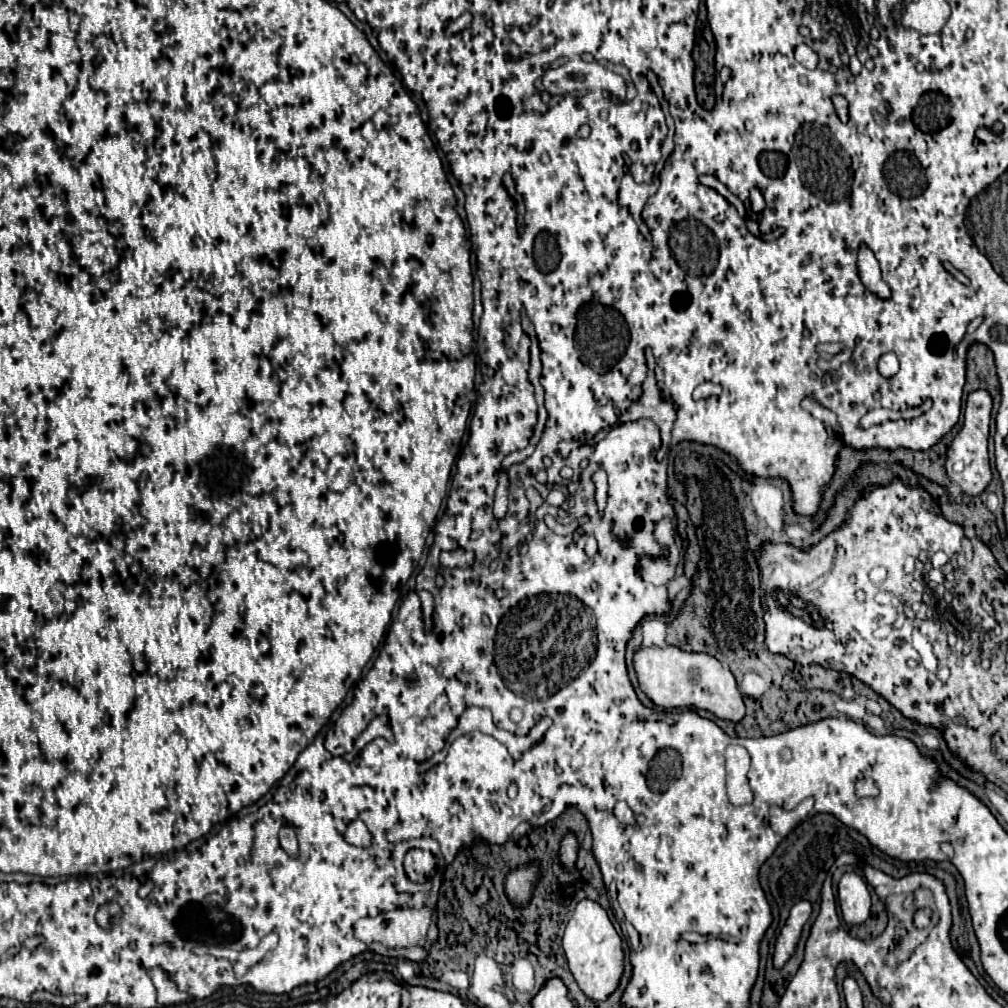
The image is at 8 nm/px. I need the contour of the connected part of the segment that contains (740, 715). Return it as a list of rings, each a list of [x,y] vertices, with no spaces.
[[[644,647],[634,655],[634,667],[638,675],[640,689],[664,709],[704,709],[726,721],[742,721],[746,715],[746,705],[738,691],[732,671],[722,665],[716,657],[706,653],[686,653],[678,647],[652,649]]]

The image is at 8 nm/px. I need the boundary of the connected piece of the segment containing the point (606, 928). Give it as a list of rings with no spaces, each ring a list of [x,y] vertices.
[[[580,901],[572,919],[570,927],[566,927],[564,937],[562,937],[562,947],[568,959],[568,967],[578,983],[578,987],[594,1001],[606,999],[620,981],[622,975],[622,941],[608,919],[606,911],[594,903],[594,901]]]

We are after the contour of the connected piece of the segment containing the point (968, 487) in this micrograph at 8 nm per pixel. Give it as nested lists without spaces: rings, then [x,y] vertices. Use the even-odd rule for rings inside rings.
[[[972,391],[966,401],[964,425],[956,435],[954,443],[948,447],[946,472],[953,484],[960,485],[966,495],[980,495],[992,481],[990,457],[988,457],[988,433],[990,433],[990,415],[992,415],[992,397],[988,391]]]

